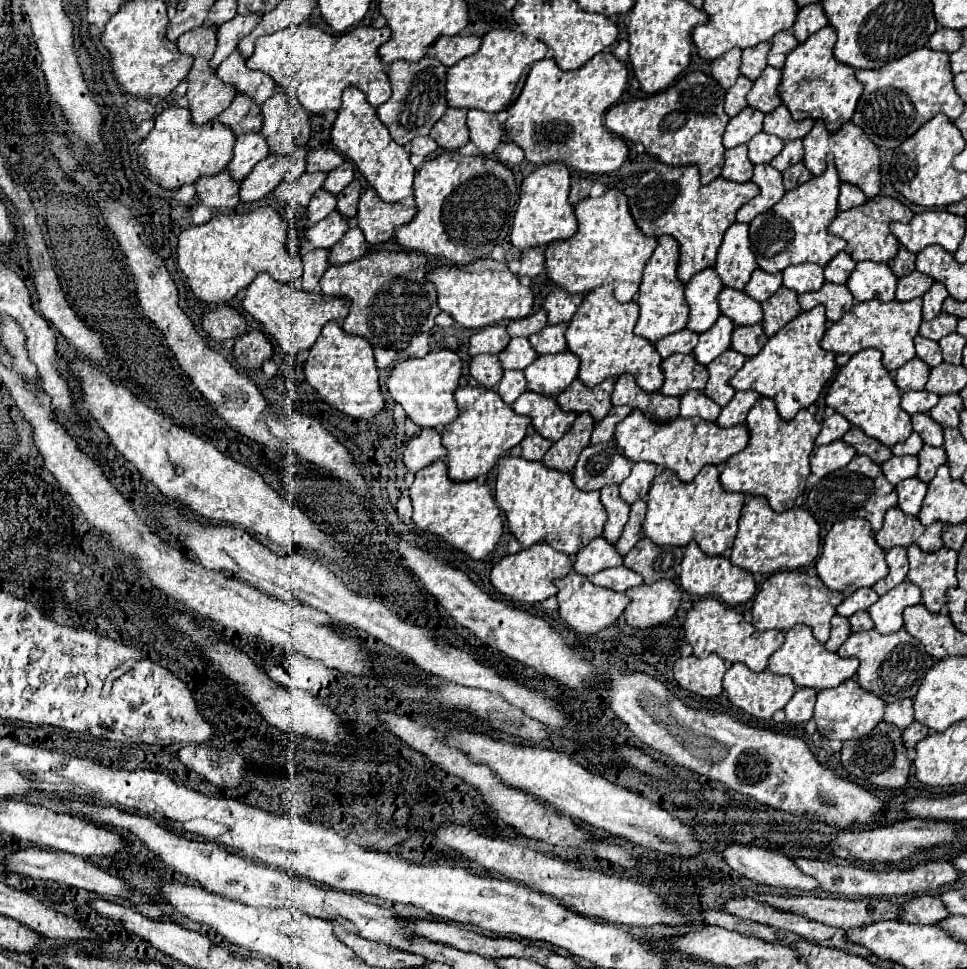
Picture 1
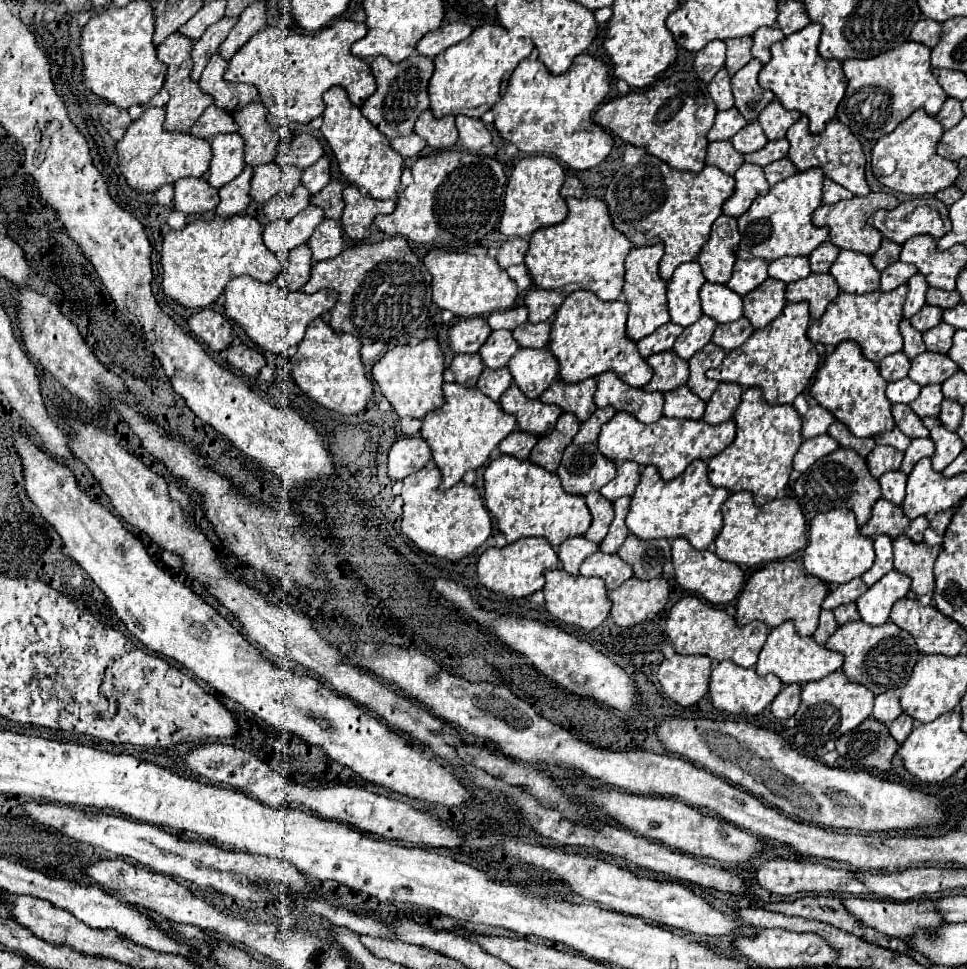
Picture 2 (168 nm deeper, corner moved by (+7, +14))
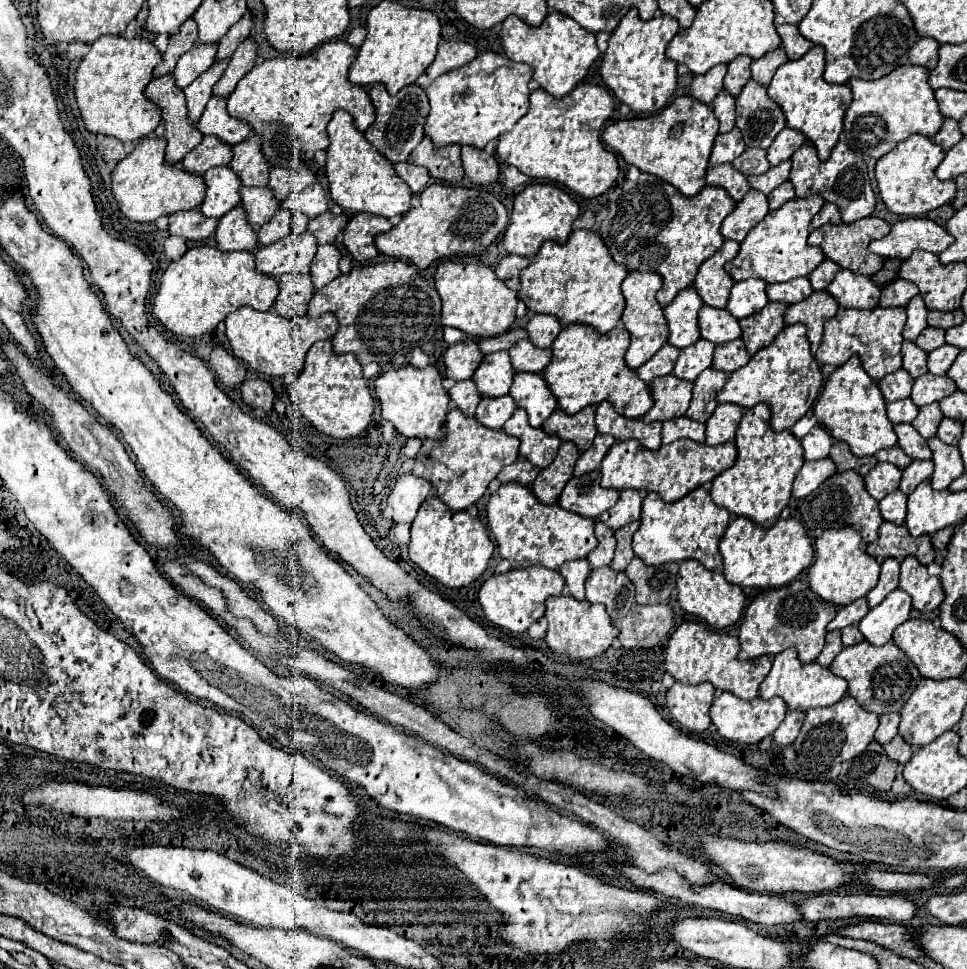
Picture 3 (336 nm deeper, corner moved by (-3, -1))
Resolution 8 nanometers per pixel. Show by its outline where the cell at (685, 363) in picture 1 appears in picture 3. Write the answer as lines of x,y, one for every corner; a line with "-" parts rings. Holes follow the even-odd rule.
674,374
652,380
650,390
654,396
654,406
646,412
642,420
648,424
654,420
664,422
670,418
684,416
692,400
692,388
694,388
692,382
680,380

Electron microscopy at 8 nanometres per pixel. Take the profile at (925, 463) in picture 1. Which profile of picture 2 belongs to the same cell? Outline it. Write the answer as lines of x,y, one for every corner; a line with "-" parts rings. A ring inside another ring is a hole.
912,439
910,447
904,451
904,461
900,465
900,471
902,473
910,473
912,467
924,459
924,457
930,457
930,453
934,453
934,443
930,439

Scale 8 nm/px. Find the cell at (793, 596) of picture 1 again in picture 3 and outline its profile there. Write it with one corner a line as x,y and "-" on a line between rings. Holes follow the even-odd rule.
794,580
782,588
764,590
750,602
742,618
738,636
740,656
742,660
758,658
762,654
776,656
778,652
796,646
802,662
814,662
824,648
826,626
834,616
836,606
812,592
812,588
802,580

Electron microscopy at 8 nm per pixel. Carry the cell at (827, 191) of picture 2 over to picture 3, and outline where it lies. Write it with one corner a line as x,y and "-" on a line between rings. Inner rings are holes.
824,204
822,206
822,210
814,216
814,220
812,220
812,228
820,228
820,226
824,226
824,224
828,224
828,222
832,222
832,224
840,224
842,222
842,216
840,216
840,210
836,208
836,204

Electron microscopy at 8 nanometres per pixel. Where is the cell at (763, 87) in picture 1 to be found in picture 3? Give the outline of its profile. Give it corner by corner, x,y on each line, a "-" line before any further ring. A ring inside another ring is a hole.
750,80
736,98
736,128
742,130
750,148
768,148
776,134
786,126
782,108
768,98
766,88

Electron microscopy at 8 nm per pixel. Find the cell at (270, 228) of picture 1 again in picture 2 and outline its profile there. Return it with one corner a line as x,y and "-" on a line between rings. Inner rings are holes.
248,215
232,219
196,219
180,231
172,231
162,241
162,281
160,289
166,299
188,307
210,307
224,291
226,283
238,275
250,275
252,279
266,283
282,271
278,255
270,253
262,245
262,225

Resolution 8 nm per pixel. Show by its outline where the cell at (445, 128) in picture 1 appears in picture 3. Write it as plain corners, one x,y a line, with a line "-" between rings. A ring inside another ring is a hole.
424,136
420,146
416,146
412,150
408,162
426,166
430,176
440,178
448,184
458,184
464,178
460,146
456,146
456,144
448,144
444,148
432,148
432,142
428,140
428,136

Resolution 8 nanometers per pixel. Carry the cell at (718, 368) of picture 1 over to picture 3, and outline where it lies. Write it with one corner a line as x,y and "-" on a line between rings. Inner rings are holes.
706,368
694,380
694,394
686,416
690,416
696,422
706,422
714,412
714,408
718,406
716,394
722,390
724,382
726,382
726,372
720,372
716,368

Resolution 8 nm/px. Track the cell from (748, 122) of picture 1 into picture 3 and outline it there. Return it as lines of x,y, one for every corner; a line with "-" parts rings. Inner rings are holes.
734,128
732,132
726,132
726,134
718,134
714,148
712,148
712,156
710,156
710,166
732,162
744,150
746,150
746,144
744,144
738,128

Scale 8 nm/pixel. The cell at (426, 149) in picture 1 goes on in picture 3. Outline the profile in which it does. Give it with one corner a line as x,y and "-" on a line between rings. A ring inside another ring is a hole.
408,162
396,164
396,172
410,186
410,190
416,192
416,194
420,194
424,190
424,186
430,182
428,170
420,168
420,166
414,166
414,164
408,164

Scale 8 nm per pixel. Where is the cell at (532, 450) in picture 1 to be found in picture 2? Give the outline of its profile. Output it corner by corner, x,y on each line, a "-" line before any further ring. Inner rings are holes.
514,431
510,437
506,437
498,449
500,453
504,455
510,455
510,457
518,457
518,459
528,459
532,447
536,445
538,437
530,435
530,433
524,433
524,431

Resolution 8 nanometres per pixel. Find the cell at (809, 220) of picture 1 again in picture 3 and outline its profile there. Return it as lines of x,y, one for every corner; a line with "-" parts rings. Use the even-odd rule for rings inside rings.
808,196
808,198
794,198
786,202
780,210
770,212
758,226
754,226
744,242
740,244
738,256
726,264
726,272
736,280
748,278
762,278
770,284
774,282
788,282
798,276
808,276
822,260
824,252
820,248
808,248
808,234
810,222
816,212
824,206
822,196

